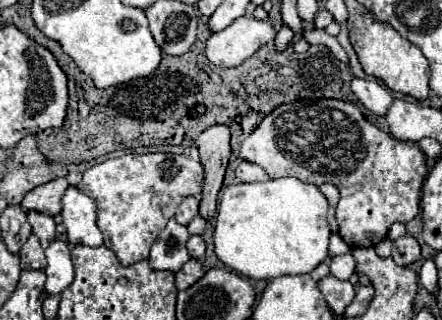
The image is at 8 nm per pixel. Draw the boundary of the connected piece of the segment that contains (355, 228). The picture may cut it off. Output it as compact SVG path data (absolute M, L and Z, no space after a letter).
M300 99L300 101L292 101L292 103L286 103L286 105L280 105L276 107L272 113L268 113L264 117L264 121L242 141L240 145L240 157L244 161L250 161L250 163L256 163L260 165L272 179L280 179L280 177L296 177L304 183L312 183L312 185L322 185L322 183L332 183L334 187L338 187L340 191L340 201L338 201L338 207L336 207L336 221L338 221L338 233L340 237L350 245L350 247L374 247L378 245L382 239L386 239L388 235L388 229L392 223L408 223L412 221L416 215L418 215L418 203L420 203L420 187L422 187L422 179L424 179L424 173L426 173L426 159L424 159L424 153L420 151L420 147L416 143L410 143L410 141L398 141L394 139L392 135L380 131L378 127L374 127L364 115L362 111L354 105L354 103L346 103L346 101L338 101L338 99Z

